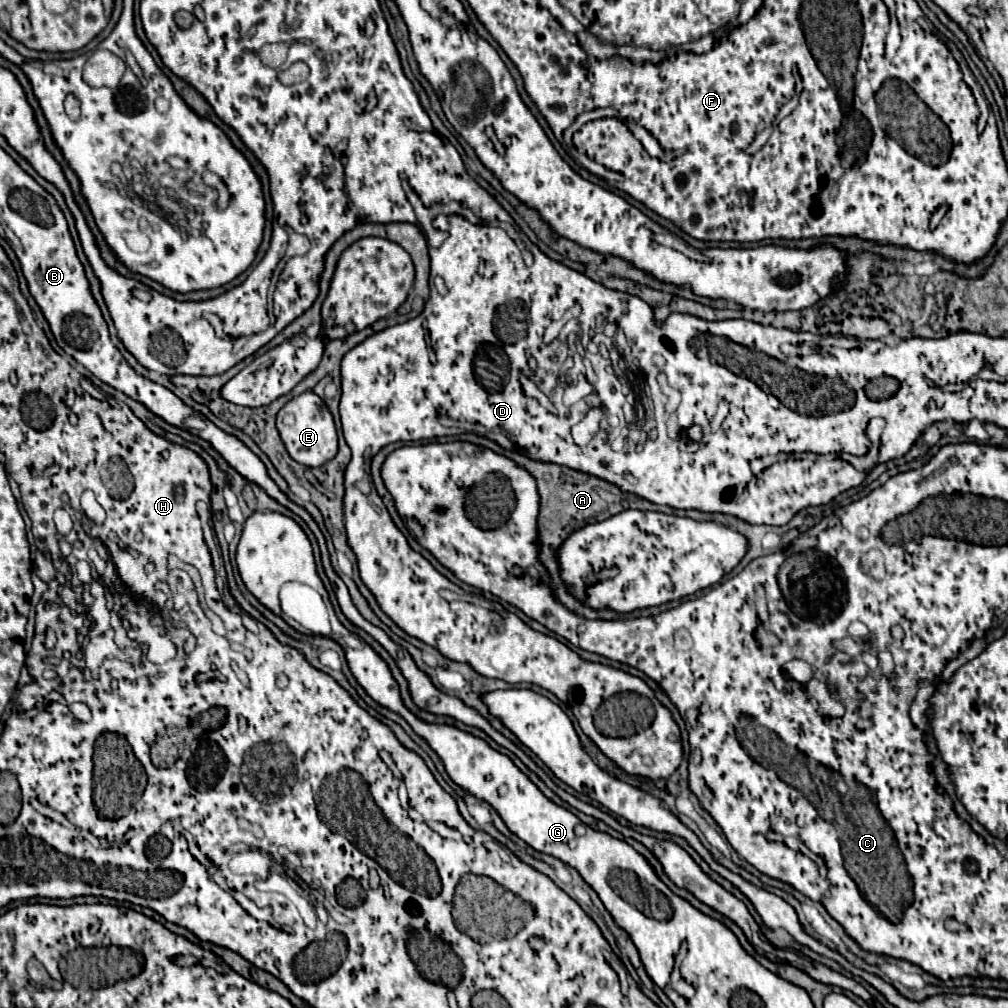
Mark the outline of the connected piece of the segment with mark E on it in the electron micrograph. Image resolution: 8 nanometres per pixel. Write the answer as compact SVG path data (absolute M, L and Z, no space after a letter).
M303 392L301 396L289 400L277 412L277 430L289 456L303 466L309 468L323 466L337 454L337 432L335 432L333 416L323 404L323 400L313 392Z

